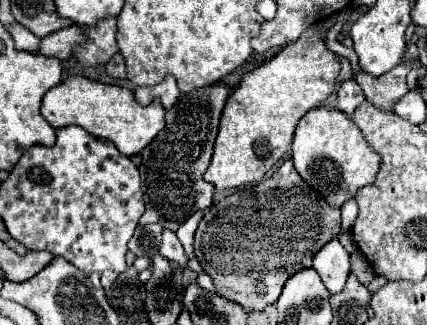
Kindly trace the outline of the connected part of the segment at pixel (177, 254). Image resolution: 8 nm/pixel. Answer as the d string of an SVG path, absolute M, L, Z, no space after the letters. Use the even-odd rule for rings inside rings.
M165 230L163 232L163 240L161 240L161 256L169 258L169 260L175 260L183 266L187 266L187 258L185 258L185 252L183 252L183 246L177 238L177 234L173 230Z

